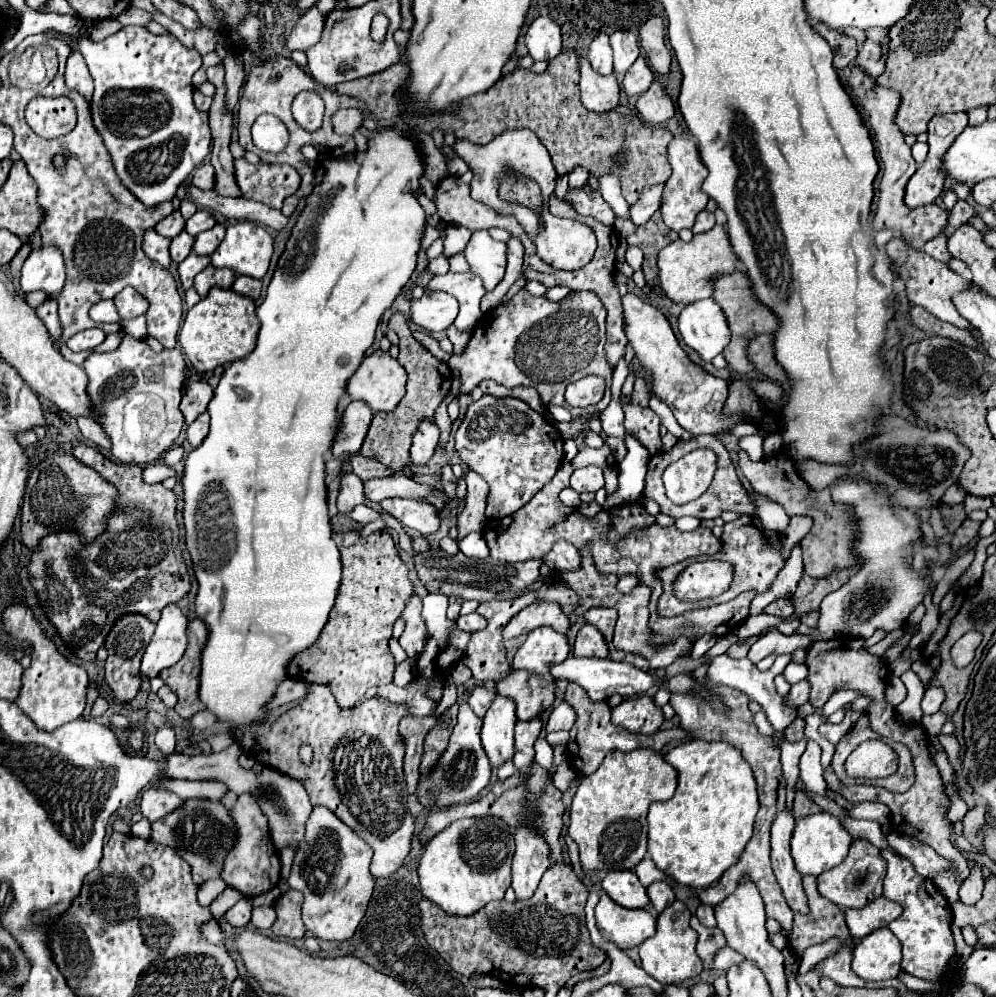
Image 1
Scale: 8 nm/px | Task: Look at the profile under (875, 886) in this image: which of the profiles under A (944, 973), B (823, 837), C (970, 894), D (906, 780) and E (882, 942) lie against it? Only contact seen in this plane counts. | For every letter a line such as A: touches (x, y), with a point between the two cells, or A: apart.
A: touches (886, 870)
B: touches (838, 863)
C: apart
D: apart
E: apart

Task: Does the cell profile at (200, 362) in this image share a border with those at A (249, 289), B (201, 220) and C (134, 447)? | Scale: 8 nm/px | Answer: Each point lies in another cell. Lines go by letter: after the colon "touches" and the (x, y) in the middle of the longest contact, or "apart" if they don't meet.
A: touches (242, 295)
B: apart
C: touches (184, 355)

